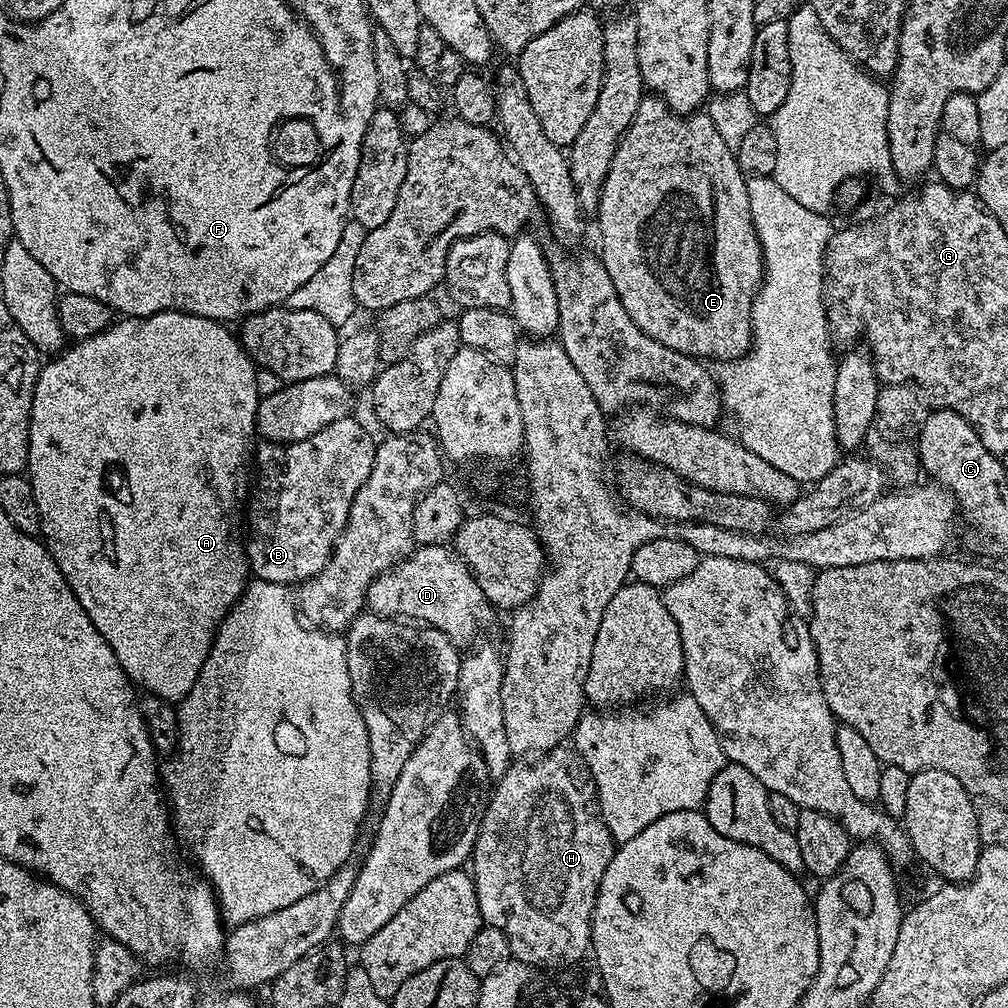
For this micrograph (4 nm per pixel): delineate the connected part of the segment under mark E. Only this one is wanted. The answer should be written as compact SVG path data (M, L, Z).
M645 95L638 106L638 114L634 114L634 122L620 139L614 162L610 162L610 170L606 174L600 205L596 208L594 219L600 223L599 258L606 266L606 274L610 274L610 282L614 282L614 290L618 290L618 298L622 298L622 306L626 306L626 314L634 318L634 326L638 326L638 330L654 338L654 342L670 346L670 350L685 352L688 356L697 358L713 356L716 362L739 360L748 353L752 346L752 304L764 283L764 252L760 248L760 239L750 216L748 181L744 171L738 166L734 149L726 146L722 134L718 134L709 116L700 110L681 114L675 112L659 96Z

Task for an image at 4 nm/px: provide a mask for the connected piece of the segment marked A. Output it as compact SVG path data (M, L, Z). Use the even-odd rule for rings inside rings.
M159 312L117 319L114 326L100 335L73 343L72 349L69 347L53 355L49 359L52 361L44 364L34 386L34 398L30 406L26 475L34 490L34 502L38 502L42 543L62 570L62 578L66 578L70 590L74 590L90 622L94 622L102 638L106 638L110 650L114 650L128 679L133 685L141 689L144 687L145 693L171 702L179 702L186 694L190 694L210 654L220 621L239 600L250 579L242 528L236 525L236 515L239 512L241 515L242 501L250 488L248 468L250 472L254 460L252 436L257 435L256 411L262 391L256 385L257 365L253 364L247 350L240 345L237 333L228 328L231 327L227 323L189 312Z

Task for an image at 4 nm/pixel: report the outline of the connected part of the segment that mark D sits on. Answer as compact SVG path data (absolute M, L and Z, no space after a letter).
M448 546L417 547L408 559L389 568L368 587L366 604L378 616L423 622L429 628L442 630L458 646L471 645L477 639L476 631L486 609L474 574Z

